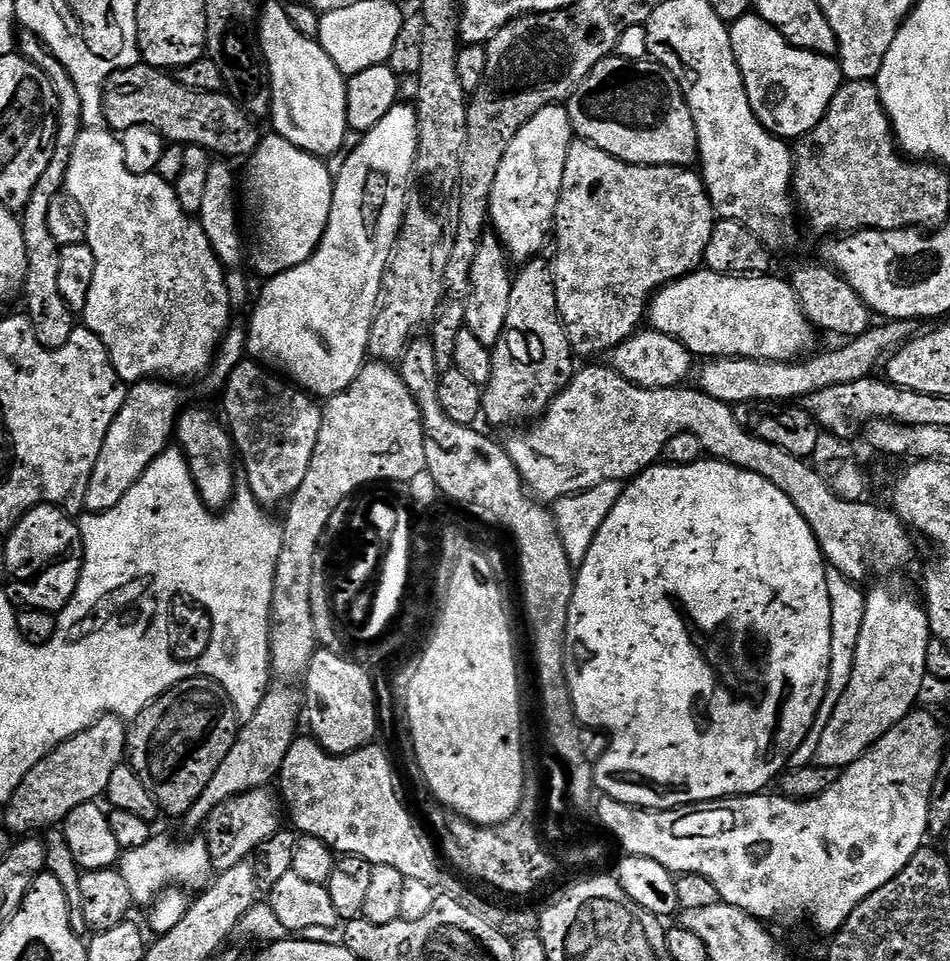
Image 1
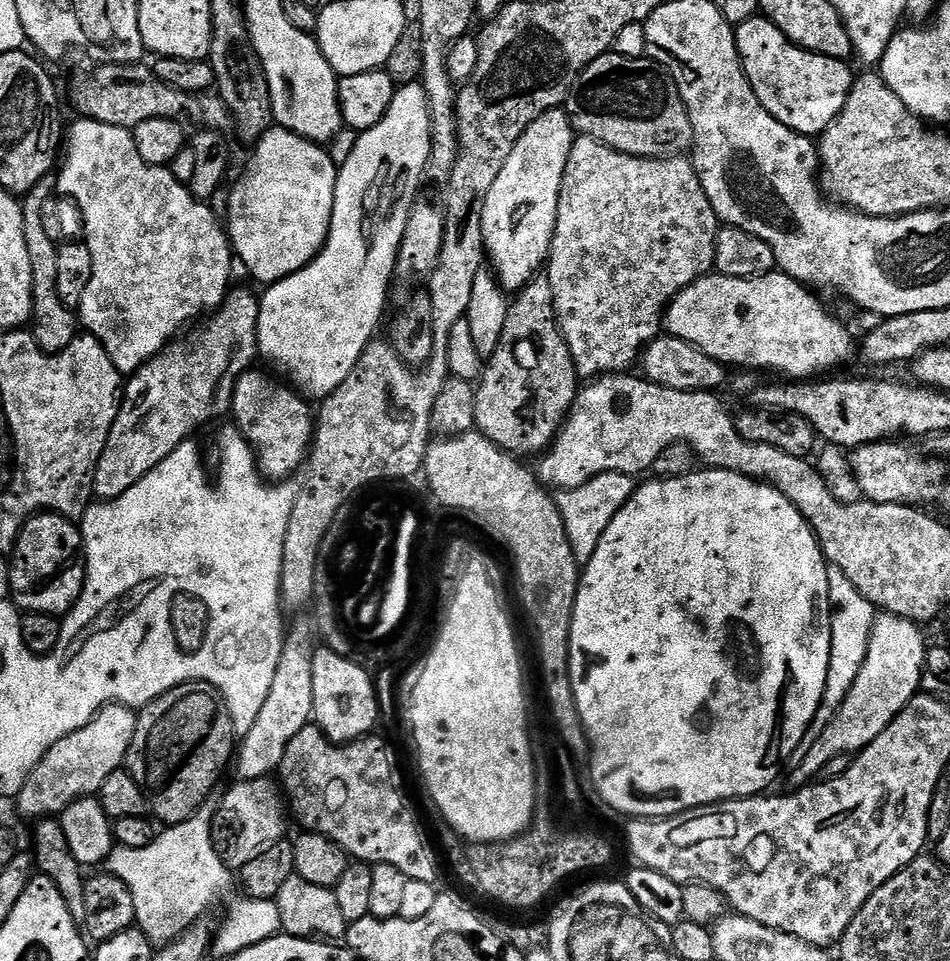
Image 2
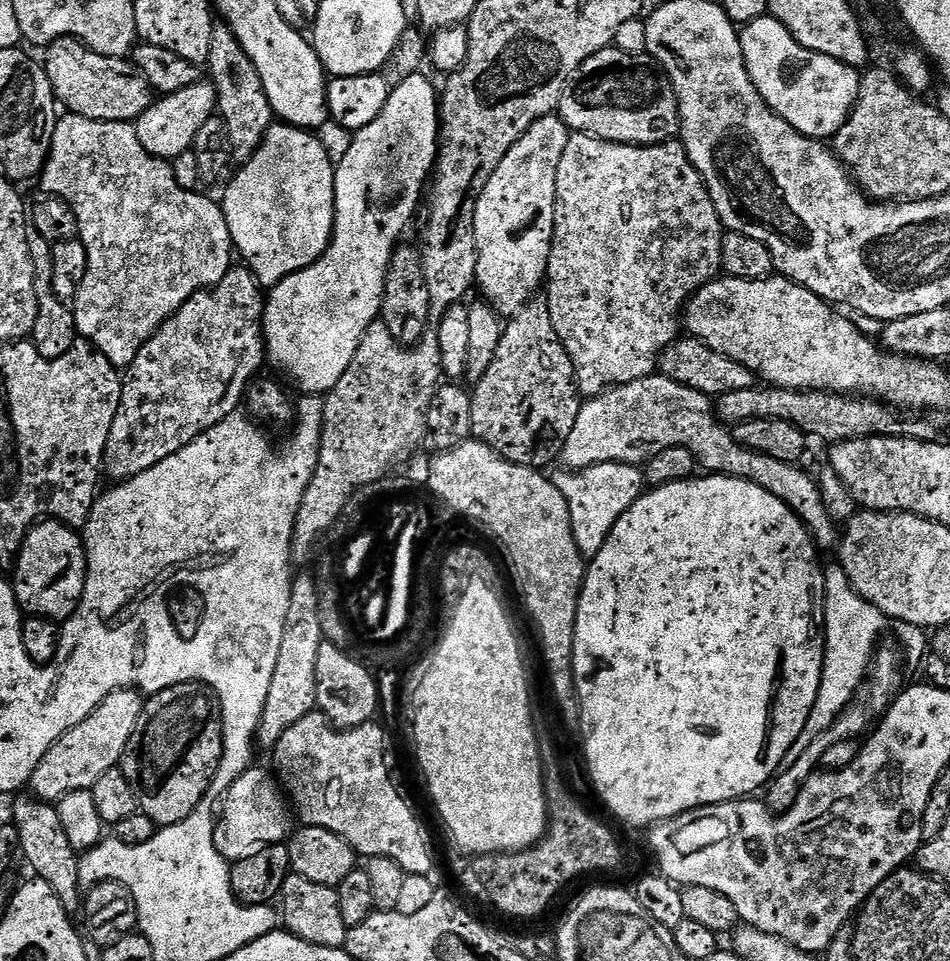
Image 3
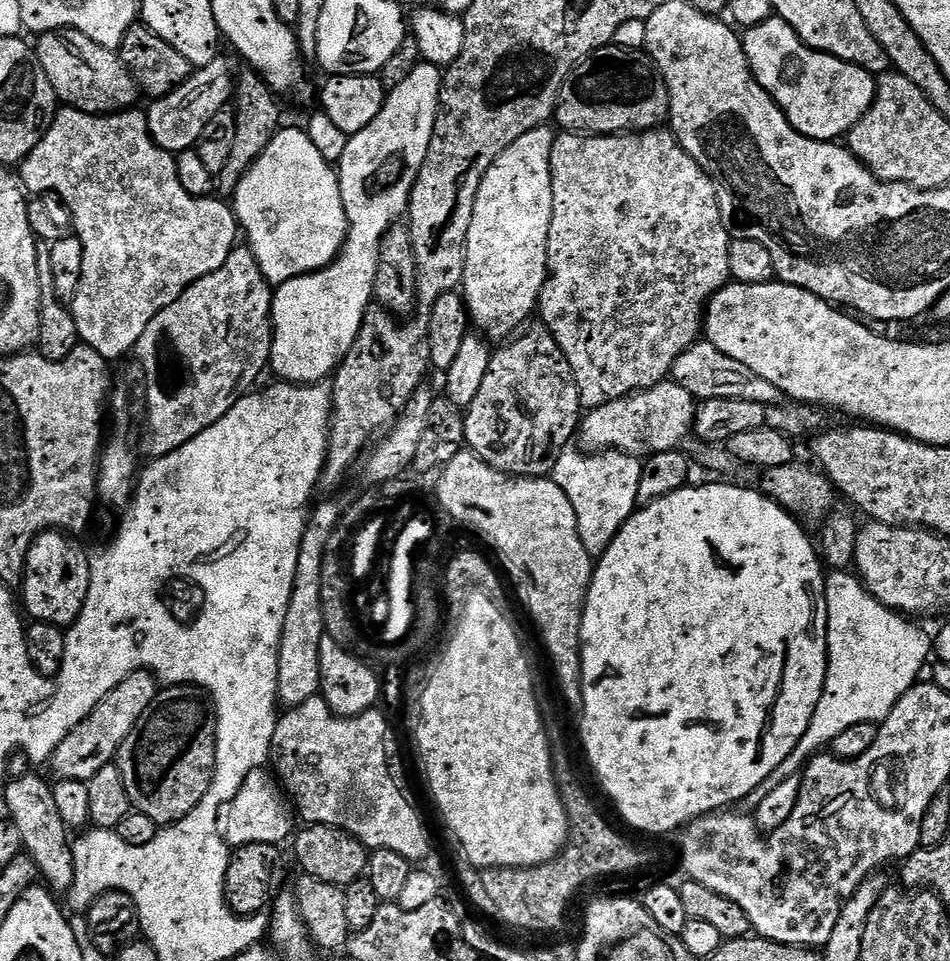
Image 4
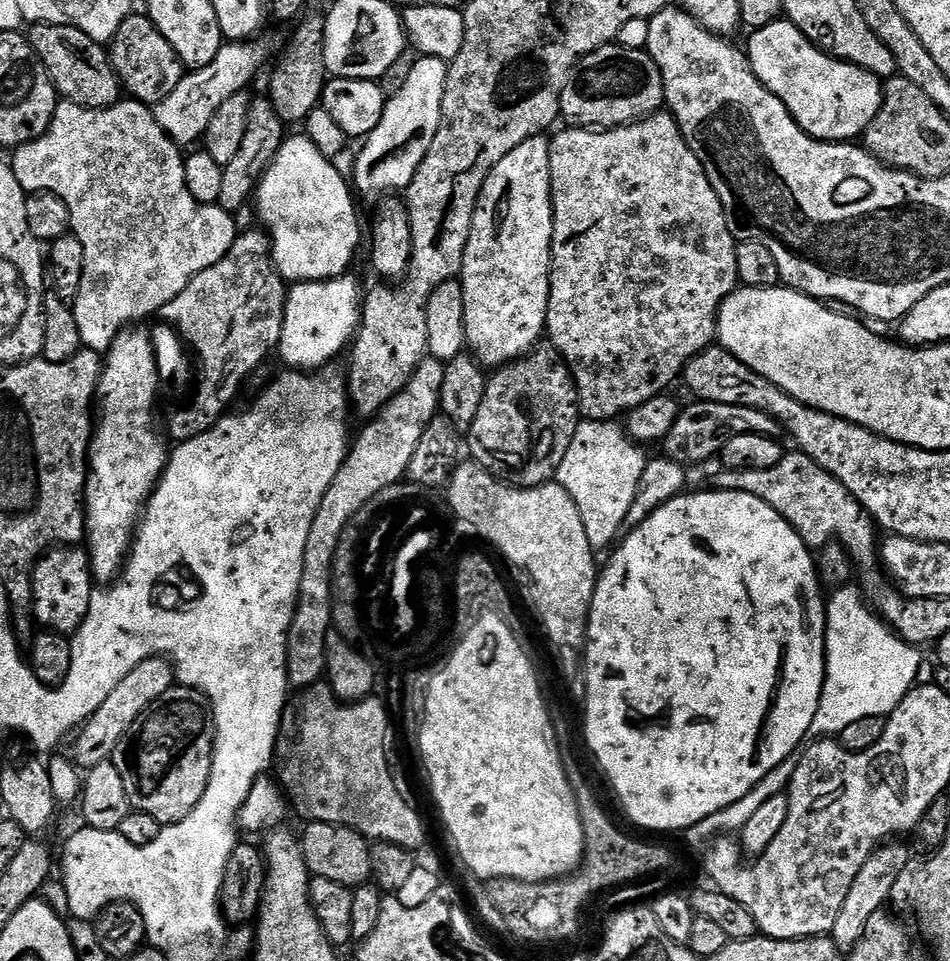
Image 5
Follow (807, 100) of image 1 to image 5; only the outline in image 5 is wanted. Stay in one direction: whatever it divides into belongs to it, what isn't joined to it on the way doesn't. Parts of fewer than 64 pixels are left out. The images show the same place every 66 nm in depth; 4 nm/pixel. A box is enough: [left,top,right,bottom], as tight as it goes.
[746,18,884,142]

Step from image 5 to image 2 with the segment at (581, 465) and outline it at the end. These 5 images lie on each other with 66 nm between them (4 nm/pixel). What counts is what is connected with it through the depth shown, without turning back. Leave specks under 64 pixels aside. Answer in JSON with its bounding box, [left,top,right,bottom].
[554,472,637,566]

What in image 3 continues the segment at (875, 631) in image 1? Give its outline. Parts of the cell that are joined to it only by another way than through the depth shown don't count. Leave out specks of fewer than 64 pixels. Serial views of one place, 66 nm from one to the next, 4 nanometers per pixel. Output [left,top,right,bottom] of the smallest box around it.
[766,648,902,813]

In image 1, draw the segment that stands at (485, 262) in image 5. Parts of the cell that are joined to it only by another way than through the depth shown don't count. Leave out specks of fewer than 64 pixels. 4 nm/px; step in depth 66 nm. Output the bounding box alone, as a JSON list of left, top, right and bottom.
[488,103,573,262]

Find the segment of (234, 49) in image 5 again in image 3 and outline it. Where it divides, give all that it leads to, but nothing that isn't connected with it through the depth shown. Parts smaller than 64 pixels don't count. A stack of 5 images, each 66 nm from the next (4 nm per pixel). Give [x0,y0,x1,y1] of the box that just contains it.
[134,82,217,162]

